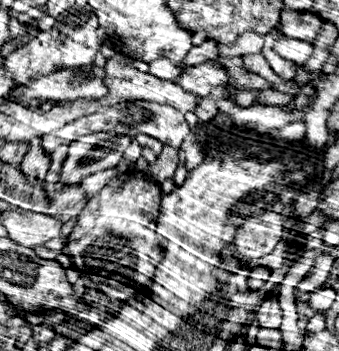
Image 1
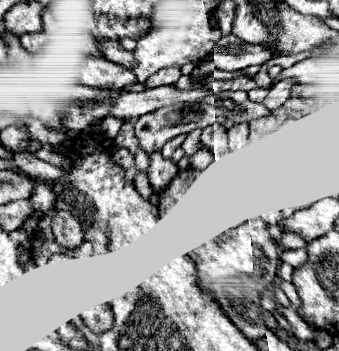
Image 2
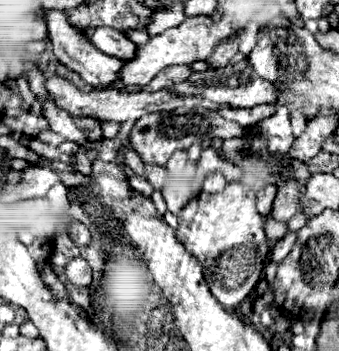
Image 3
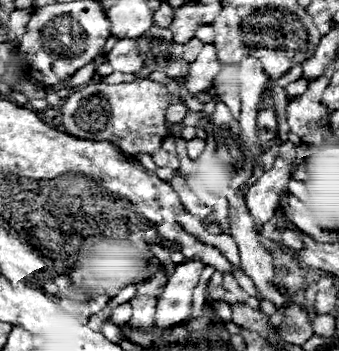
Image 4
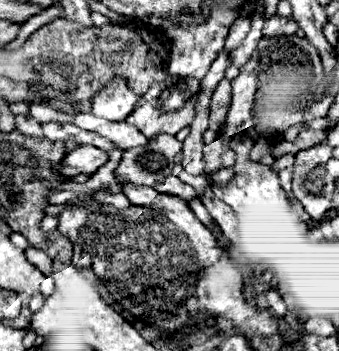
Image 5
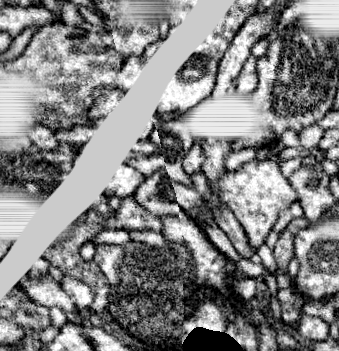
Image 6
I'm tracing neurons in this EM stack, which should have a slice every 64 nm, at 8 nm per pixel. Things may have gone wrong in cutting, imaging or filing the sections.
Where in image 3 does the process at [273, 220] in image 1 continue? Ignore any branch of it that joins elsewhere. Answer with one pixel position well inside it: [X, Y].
[79, 233]

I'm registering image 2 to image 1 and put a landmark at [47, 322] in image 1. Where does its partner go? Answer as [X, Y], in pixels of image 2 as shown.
[328, 347]

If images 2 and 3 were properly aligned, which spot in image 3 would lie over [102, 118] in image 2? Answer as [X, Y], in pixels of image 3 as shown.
[100, 117]

